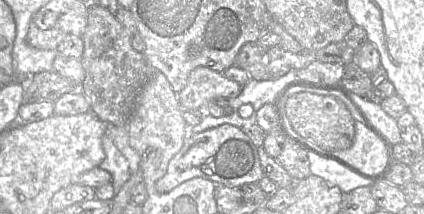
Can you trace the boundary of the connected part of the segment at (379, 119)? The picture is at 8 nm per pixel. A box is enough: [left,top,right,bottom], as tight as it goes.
[348,93,402,144]

